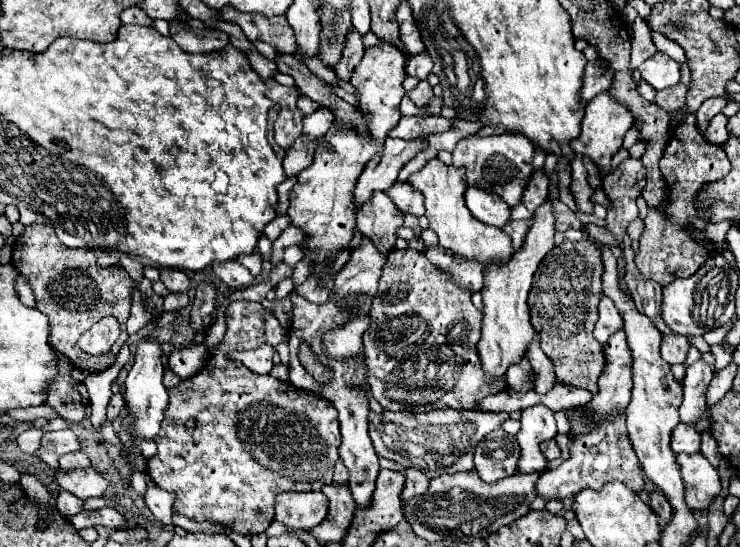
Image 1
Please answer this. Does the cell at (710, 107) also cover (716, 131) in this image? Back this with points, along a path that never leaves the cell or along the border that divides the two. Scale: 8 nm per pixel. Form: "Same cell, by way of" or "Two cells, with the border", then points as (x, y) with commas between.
Two cells, with the border (703, 133), (706, 130), (708, 123), (712, 120), (712, 117), (714, 117), (714, 115), (721, 114)

